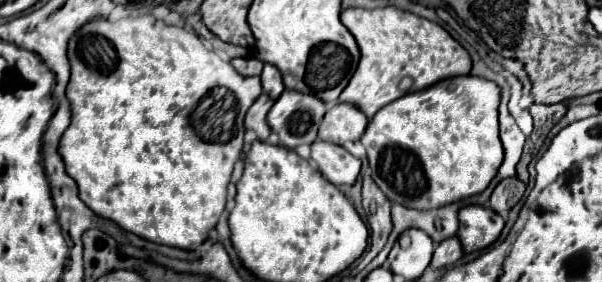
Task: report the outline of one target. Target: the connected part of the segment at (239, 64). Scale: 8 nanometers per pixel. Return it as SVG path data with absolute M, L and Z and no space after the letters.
M233 58L231 66L243 76L259 76L263 70L263 62L259 58Z

